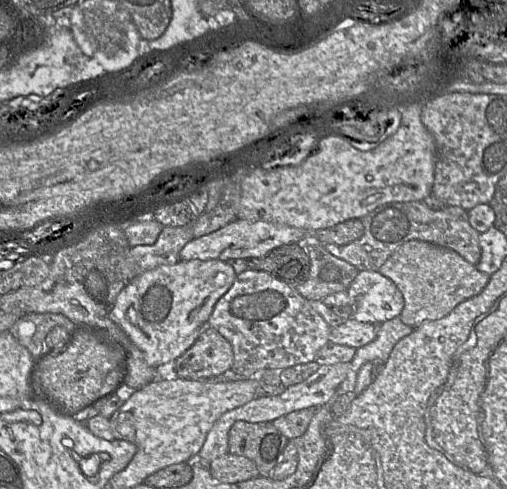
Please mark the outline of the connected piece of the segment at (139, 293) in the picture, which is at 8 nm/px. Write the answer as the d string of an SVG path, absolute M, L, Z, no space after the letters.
M179 260L173 265L161 265L146 271L126 284L118 294L110 319L121 326L131 342L143 353L146 363L155 368L169 366L189 349L208 325L217 301L230 289L237 274L221 260Z

